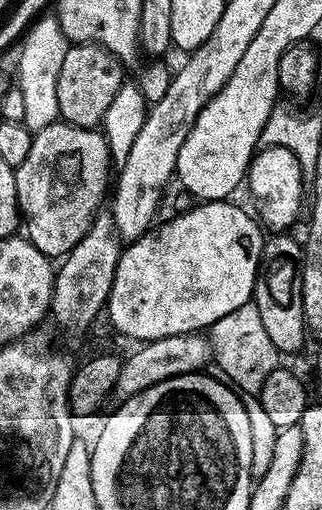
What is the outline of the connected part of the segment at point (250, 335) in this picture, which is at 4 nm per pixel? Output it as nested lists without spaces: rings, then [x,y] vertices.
[[[252,301],[215,322],[209,329],[209,341],[214,363],[217,362],[218,368],[224,374],[222,377],[244,395],[258,395],[271,370],[277,368],[281,362],[281,353],[268,337],[263,318]]]

